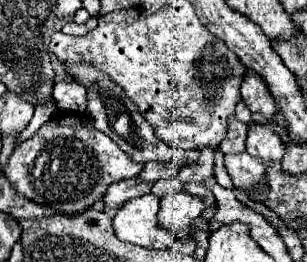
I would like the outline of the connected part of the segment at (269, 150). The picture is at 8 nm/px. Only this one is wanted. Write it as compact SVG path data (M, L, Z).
M252 122L248 124L246 152L262 162L280 162L284 156L284 142L268 124Z

